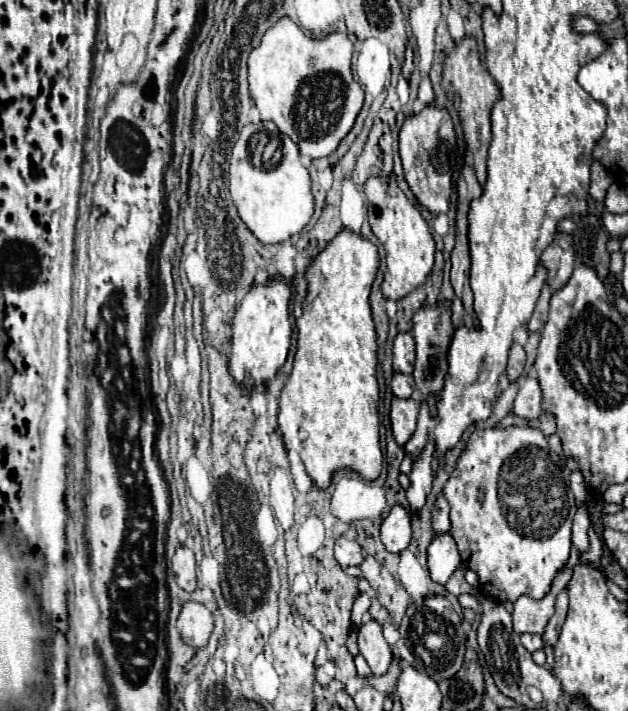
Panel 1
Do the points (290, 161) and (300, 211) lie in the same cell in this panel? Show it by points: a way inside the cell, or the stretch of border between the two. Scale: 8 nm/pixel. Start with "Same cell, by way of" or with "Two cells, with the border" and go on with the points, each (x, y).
Same cell, by way of (296, 187)

